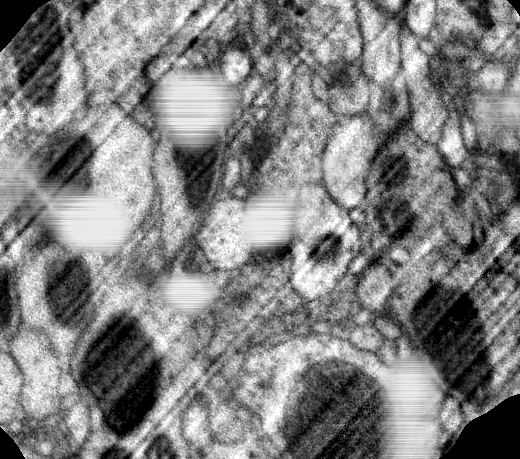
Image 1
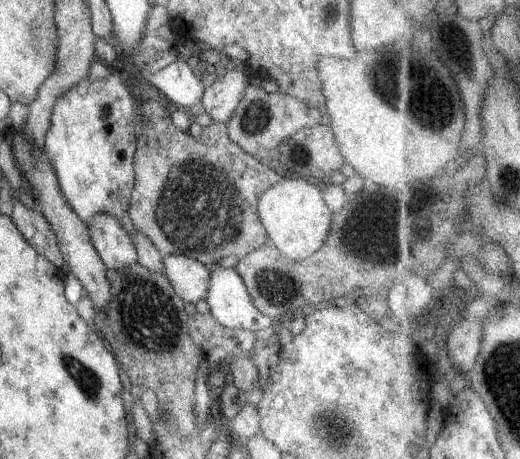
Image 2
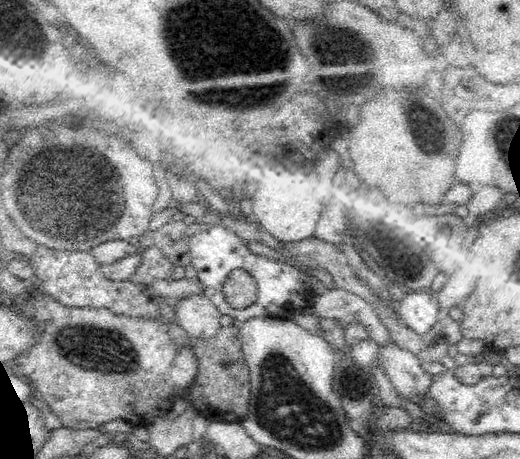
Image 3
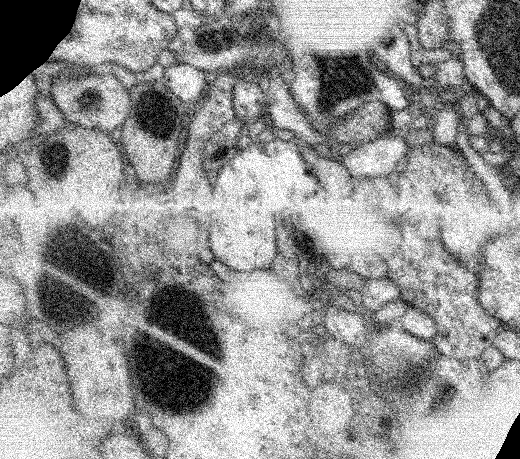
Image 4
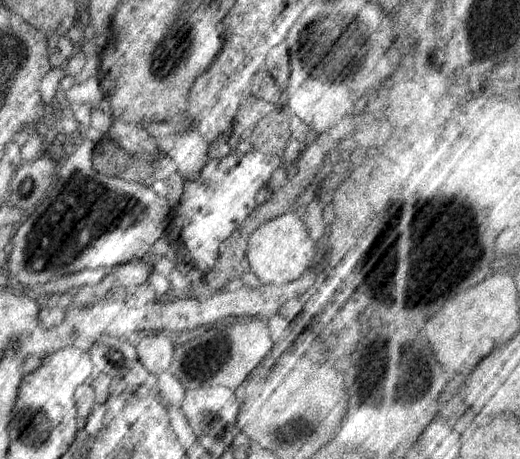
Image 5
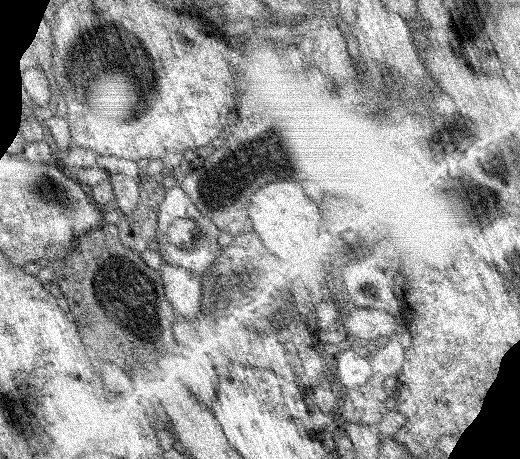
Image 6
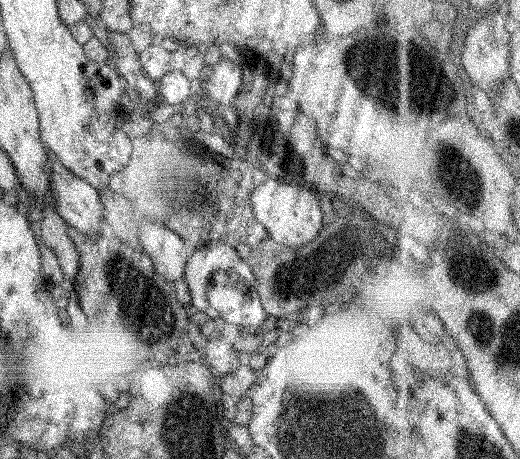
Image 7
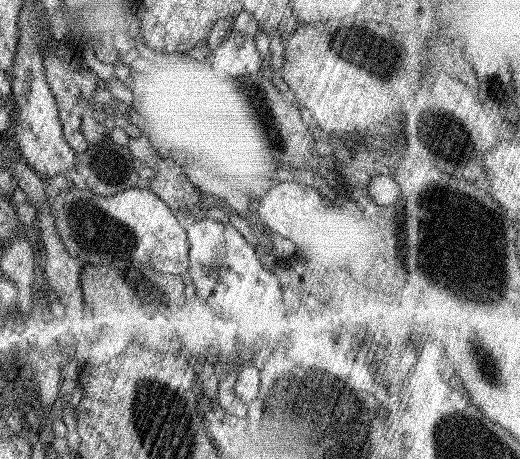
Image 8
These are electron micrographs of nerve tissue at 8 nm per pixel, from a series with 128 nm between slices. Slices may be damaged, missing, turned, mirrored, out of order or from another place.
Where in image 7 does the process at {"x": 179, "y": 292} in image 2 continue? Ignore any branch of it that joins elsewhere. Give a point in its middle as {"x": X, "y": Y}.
{"x": 167, "y": 252}

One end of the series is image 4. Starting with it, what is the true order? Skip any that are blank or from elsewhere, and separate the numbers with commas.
4, 5, 3, 8, 1, 7, 6, 2

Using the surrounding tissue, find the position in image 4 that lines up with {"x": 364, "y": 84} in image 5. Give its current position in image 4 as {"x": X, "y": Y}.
{"x": 356, "y": 384}

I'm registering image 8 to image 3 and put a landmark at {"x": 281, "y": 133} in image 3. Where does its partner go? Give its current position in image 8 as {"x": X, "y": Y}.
{"x": 357, "y": 187}

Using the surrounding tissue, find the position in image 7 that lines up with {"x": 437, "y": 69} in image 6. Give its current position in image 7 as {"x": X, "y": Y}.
{"x": 494, "y": 150}

